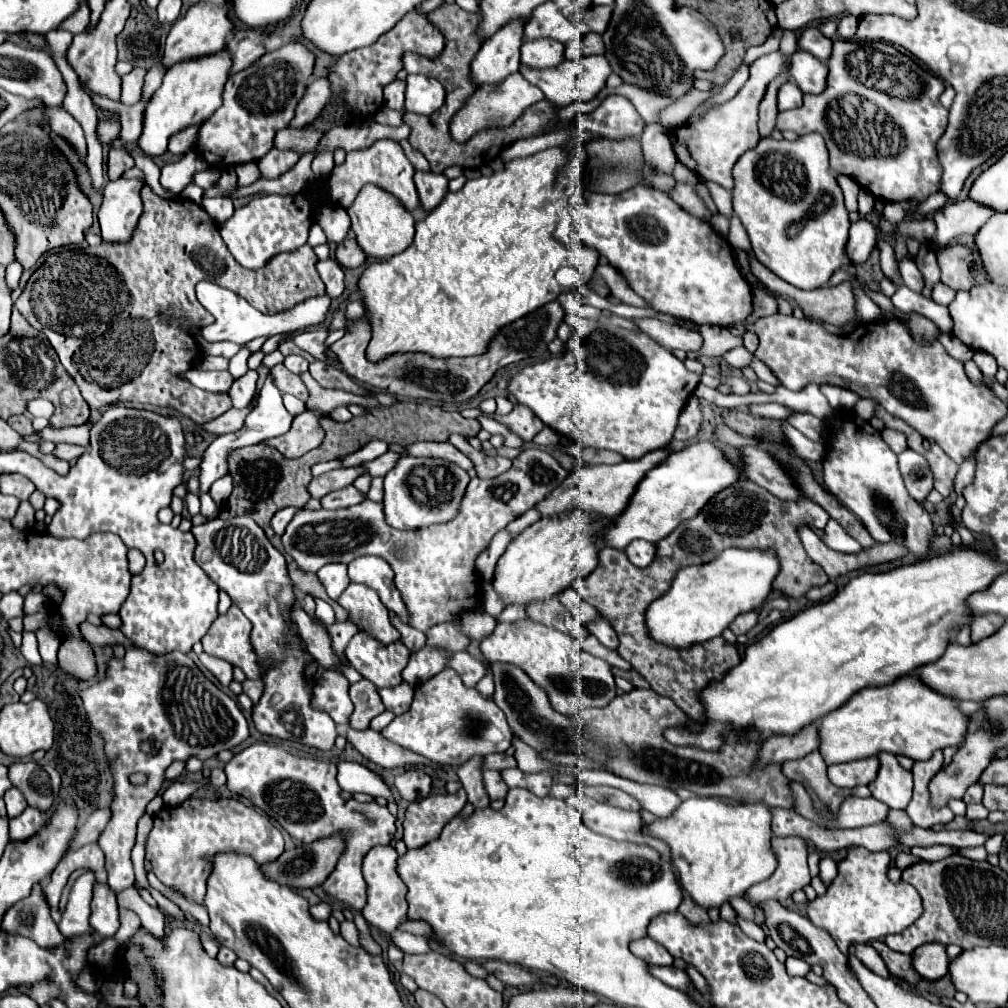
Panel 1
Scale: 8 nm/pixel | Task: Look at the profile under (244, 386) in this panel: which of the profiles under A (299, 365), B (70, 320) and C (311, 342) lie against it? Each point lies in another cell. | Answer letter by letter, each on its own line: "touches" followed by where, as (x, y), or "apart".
A: apart
B: touches (230, 400)
C: apart

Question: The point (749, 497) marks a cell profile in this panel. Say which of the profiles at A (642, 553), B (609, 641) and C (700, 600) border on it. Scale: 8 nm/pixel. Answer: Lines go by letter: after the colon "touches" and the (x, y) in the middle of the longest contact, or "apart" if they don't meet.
A: touches (636, 565)
B: touches (611, 627)
C: touches (699, 564)

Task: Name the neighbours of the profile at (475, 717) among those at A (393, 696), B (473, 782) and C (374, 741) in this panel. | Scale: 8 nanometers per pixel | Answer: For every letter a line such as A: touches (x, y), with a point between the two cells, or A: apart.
A: touches (410, 703)
B: touches (470, 759)
C: touches (410, 749)

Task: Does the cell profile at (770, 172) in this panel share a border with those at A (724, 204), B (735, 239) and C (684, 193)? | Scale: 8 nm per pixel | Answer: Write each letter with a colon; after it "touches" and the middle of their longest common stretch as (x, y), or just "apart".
A: touches (731, 202)
B: touches (745, 230)
C: apart

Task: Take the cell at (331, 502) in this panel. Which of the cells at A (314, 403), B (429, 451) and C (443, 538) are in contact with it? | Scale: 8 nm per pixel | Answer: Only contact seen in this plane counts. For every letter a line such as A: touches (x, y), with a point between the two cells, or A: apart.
A: apart
B: apart
C: touches (342, 507)

